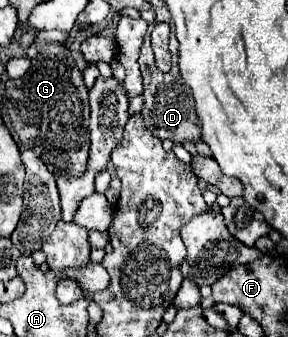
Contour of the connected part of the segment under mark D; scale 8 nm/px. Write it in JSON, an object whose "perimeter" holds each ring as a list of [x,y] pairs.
{"perimeter":[[[148,35],[144,36],[143,44],[140,48],[140,70],[142,70],[142,78],[144,78],[144,106],[142,106],[142,118],[148,126],[148,130],[152,130],[152,134],[160,140],[172,140],[174,144],[184,144],[184,142],[198,142],[200,140],[200,118],[196,114],[194,108],[194,98],[192,92],[188,90],[188,86],[178,86],[180,82],[180,72],[176,66],[176,52],[172,54],[174,58],[174,66],[168,74],[160,72],[154,64],[154,56],[152,56],[151,42],[148,42]]]}

